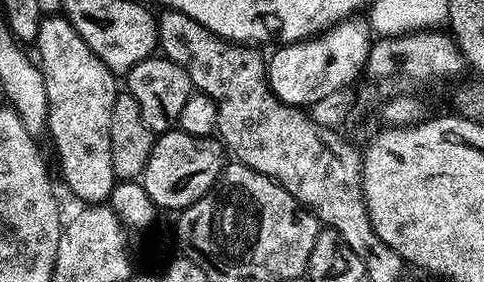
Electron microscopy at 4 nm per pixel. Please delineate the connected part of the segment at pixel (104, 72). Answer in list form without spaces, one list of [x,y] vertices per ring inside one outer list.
[[[44,17],[33,46],[39,49],[37,65],[43,71],[48,94],[46,133],[55,141],[59,170],[63,173],[62,185],[71,190],[80,203],[106,203],[117,181],[109,140],[117,93],[116,75],[93,53],[89,44],[81,40],[77,28],[73,28],[66,17]]]

